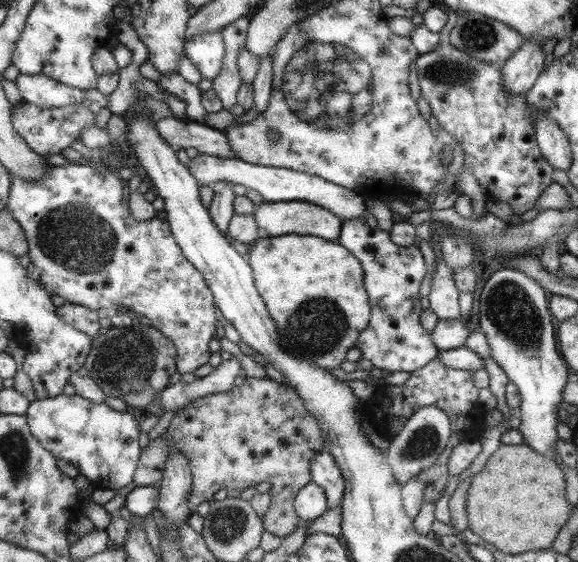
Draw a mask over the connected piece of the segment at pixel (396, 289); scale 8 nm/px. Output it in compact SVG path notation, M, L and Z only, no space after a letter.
M353 218L342 221L336 242L349 249L361 264L364 290L370 306L368 324L358 334L353 348L379 370L411 373L425 367L437 357L438 351L430 340L430 334L426 334L418 322L422 312L418 288L427 273L418 247L398 248L388 240L388 231L372 230L364 219Z

